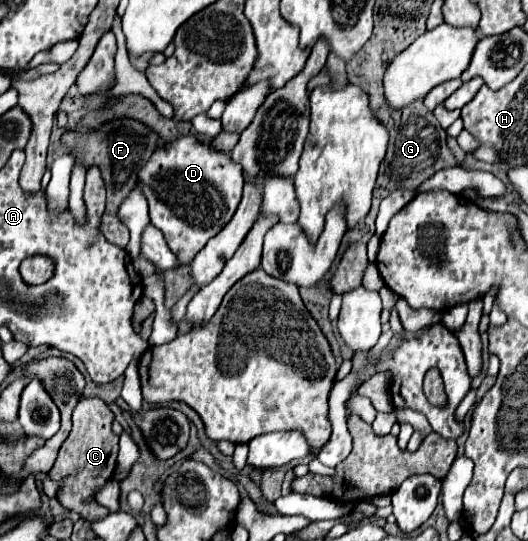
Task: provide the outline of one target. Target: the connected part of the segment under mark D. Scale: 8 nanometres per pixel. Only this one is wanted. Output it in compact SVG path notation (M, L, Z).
M180 135L158 147L140 169L138 181L148 201L150 223L158 227L170 251L178 257L176 267L190 265L196 253L224 229L242 197L242 167L230 161L230 153L214 149L196 135Z

